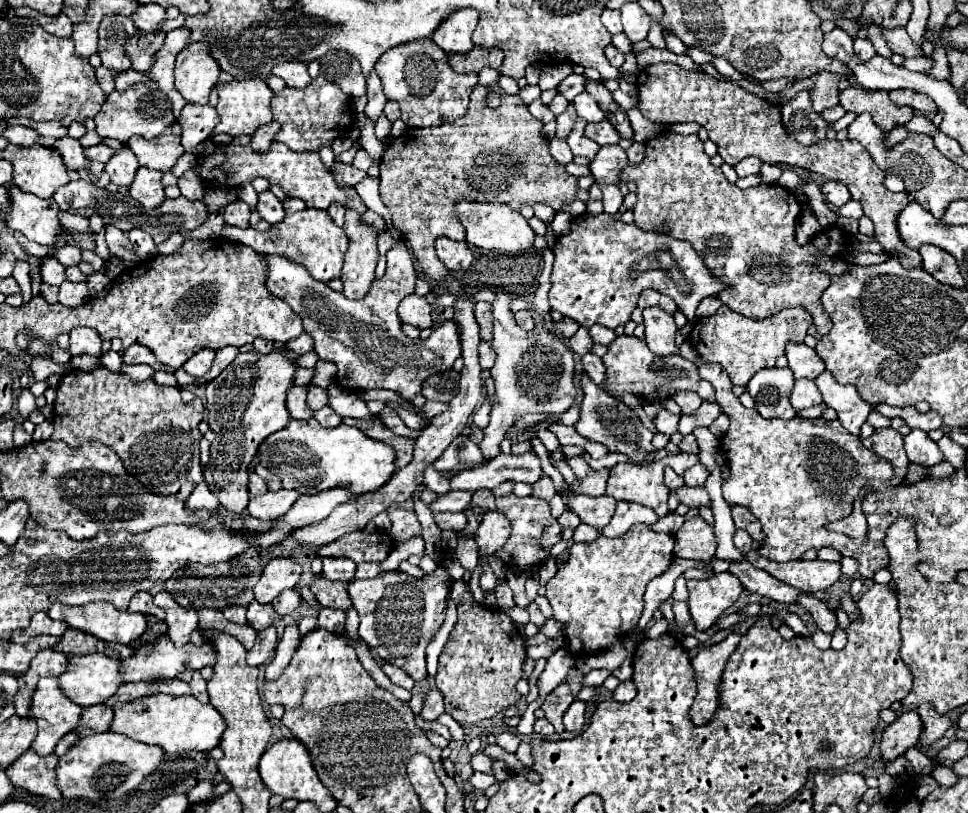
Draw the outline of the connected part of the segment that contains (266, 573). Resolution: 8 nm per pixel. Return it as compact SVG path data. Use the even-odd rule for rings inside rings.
M274 558L264 566L260 580L254 586L254 596L260 604L270 604L282 590L296 588L300 576L302 576L302 566L296 560Z

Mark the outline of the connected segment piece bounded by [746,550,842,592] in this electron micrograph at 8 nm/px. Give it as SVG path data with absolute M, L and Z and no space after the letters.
M750 550L746 554L746 560L758 568L768 572L770 576L782 580L784 584L790 584L802 592L816 592L816 590L828 590L840 576L842 566L840 562L822 562L822 560L792 560L786 564L772 562L768 558L762 558L756 550Z

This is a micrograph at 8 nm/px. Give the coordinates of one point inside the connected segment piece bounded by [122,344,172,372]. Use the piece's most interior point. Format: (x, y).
(136, 354)

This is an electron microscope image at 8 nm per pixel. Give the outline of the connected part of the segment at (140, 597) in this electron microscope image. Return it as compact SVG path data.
M138 592L132 600L130 600L130 606L128 606L130 612L140 612L140 614L152 614L160 620L164 620L164 610L160 610L154 602L152 602L152 596L148 592Z

